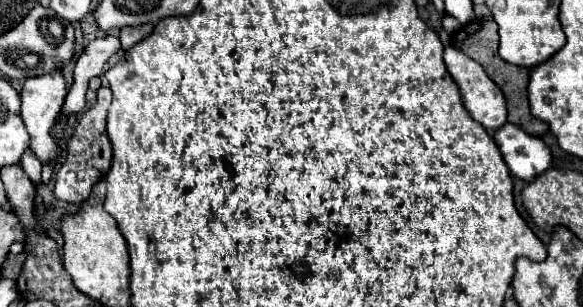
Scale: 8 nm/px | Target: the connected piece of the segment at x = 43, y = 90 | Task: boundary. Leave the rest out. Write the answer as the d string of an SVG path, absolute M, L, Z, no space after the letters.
M55 69L51 73L39 75L39 77L29 77L25 79L25 85L21 89L21 117L23 123L31 135L31 149L35 151L35 155L41 159L41 163L51 161L57 155L57 147L55 147L55 139L51 139L51 127L55 127L55 117L59 115L59 105L63 103L67 95L67 85L65 85L65 77L61 69Z

